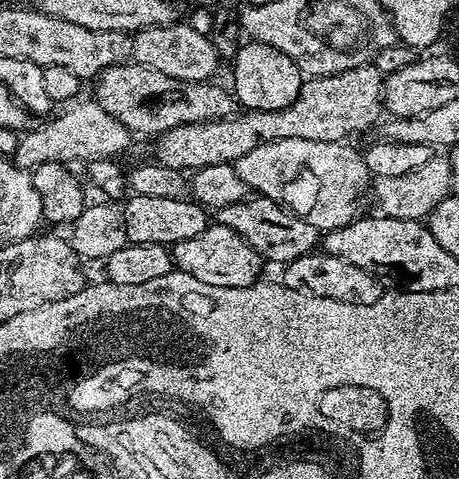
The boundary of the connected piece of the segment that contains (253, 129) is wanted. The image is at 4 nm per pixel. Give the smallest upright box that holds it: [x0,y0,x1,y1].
[157,62,384,170]

